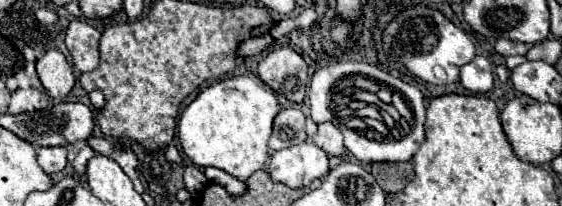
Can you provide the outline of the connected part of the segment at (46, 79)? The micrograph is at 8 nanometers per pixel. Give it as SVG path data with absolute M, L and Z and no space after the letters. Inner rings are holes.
M47 50L37 60L37 76L51 98L65 98L75 85L73 66L59 50Z

